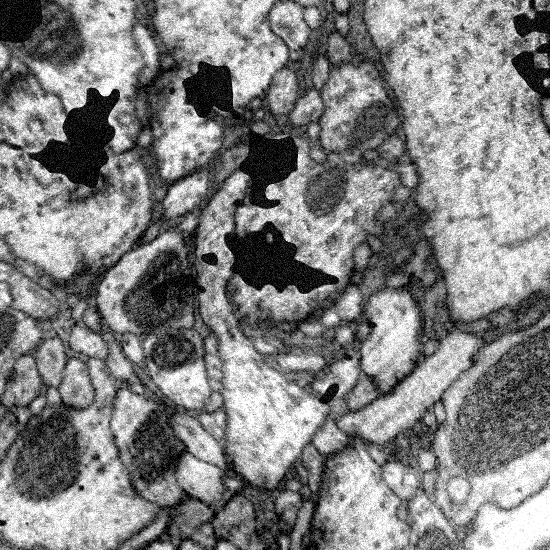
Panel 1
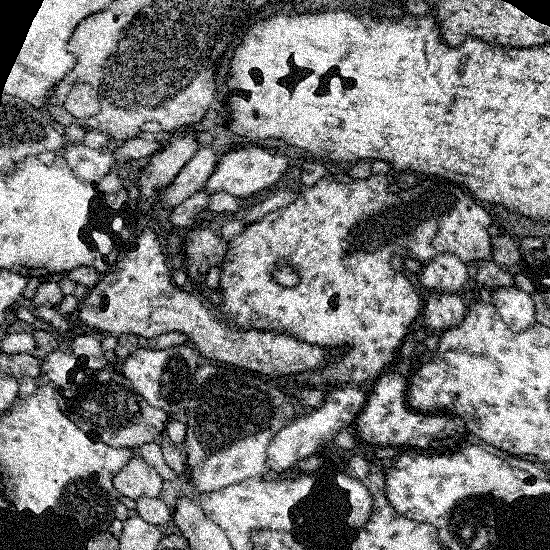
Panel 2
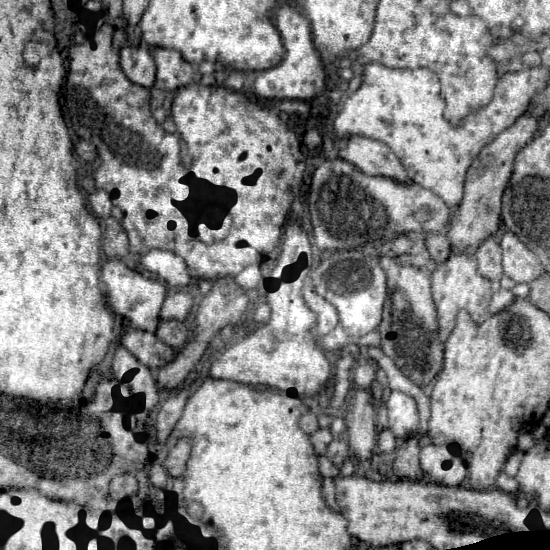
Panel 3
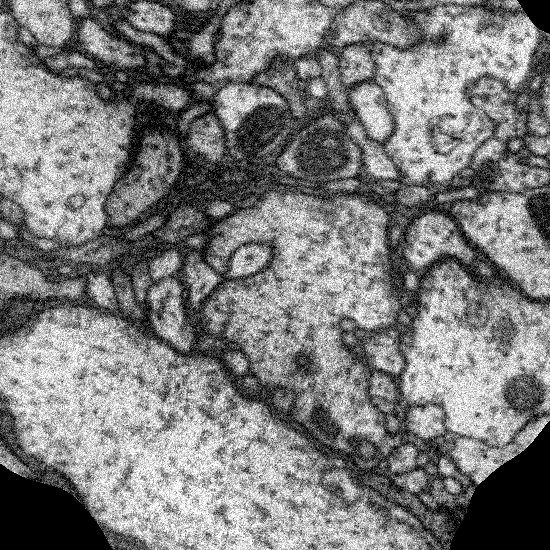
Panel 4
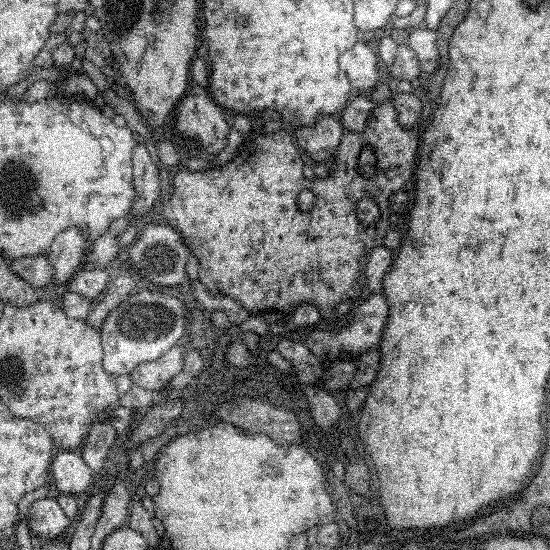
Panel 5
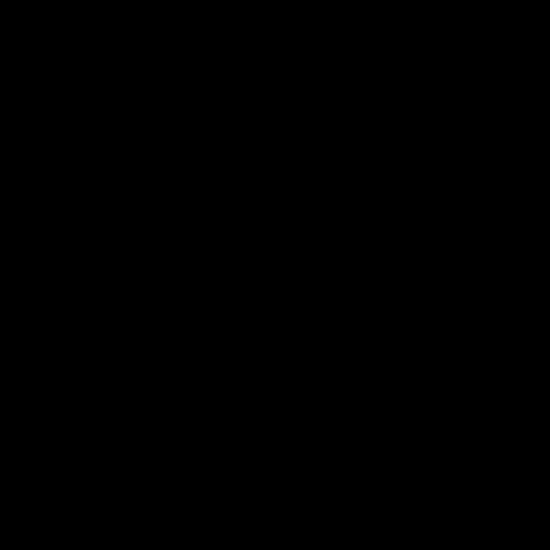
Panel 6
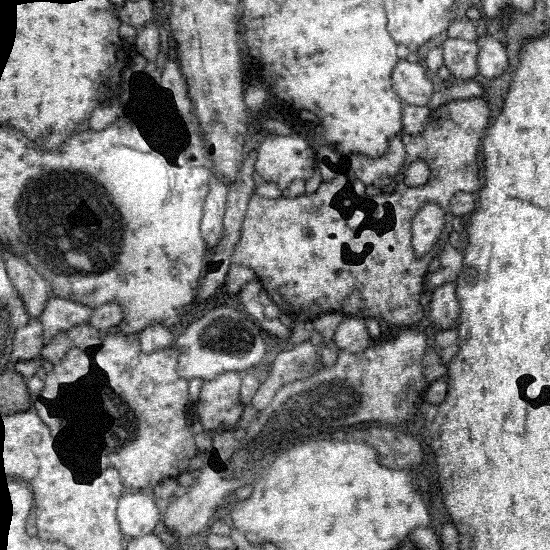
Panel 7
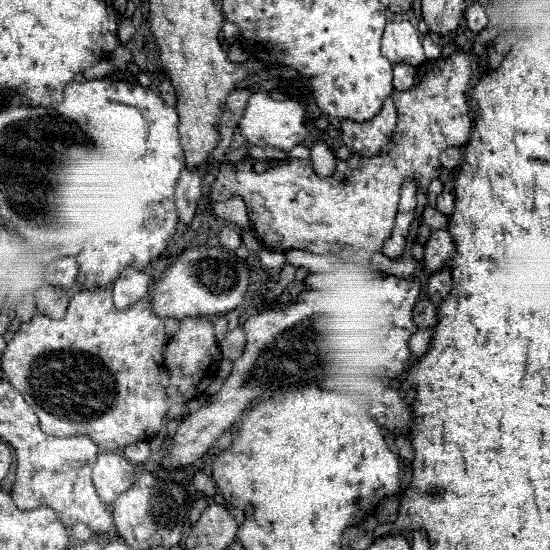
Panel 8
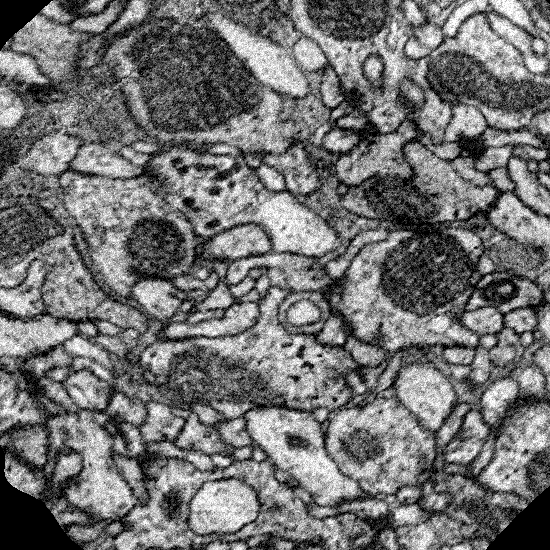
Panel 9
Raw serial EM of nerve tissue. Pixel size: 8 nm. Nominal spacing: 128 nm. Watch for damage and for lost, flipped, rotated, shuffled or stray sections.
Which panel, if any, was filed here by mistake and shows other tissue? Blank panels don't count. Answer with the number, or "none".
9

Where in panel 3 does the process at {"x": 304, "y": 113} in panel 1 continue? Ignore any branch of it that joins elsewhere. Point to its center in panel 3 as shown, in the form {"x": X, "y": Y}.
{"x": 139, "y": 66}

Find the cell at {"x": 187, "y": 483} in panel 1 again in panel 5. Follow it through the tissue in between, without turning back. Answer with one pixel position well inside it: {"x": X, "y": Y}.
{"x": 71, "y": 473}

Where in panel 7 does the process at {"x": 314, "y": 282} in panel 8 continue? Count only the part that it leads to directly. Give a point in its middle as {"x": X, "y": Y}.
{"x": 351, "y": 336}

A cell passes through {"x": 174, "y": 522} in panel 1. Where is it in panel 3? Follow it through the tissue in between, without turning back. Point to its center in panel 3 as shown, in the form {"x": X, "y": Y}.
{"x": 406, "y": 466}

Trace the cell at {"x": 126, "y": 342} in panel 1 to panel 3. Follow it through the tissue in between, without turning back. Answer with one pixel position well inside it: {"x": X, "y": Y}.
{"x": 402, "y": 245}

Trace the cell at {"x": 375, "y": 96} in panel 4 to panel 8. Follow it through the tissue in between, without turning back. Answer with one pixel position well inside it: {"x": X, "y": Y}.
{"x": 64, "y": 274}

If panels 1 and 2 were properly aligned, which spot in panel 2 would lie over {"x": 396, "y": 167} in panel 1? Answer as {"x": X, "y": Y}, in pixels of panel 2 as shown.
{"x": 386, "y": 175}

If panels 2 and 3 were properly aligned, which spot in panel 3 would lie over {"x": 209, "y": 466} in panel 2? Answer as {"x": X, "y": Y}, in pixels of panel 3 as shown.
{"x": 415, "y": 210}

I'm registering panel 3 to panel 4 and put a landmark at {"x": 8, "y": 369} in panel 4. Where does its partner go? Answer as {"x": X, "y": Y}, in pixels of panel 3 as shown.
{"x": 22, "y": 424}

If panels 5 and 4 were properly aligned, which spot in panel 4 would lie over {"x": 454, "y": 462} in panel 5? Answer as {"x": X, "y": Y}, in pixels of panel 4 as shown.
{"x": 28, "y": 374}

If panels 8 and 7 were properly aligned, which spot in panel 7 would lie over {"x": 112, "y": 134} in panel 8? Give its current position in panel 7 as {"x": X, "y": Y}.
{"x": 131, "y": 184}

